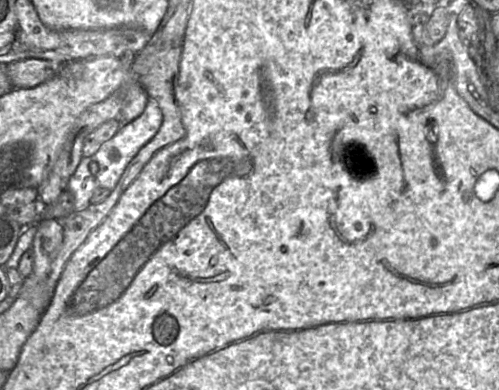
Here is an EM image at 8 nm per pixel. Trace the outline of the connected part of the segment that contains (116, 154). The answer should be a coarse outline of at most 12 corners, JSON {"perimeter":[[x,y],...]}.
{"perimeter":[[149,98],[67,185],[75,211],[95,189],[115,188],[130,161],[156,135],[163,115]]}

